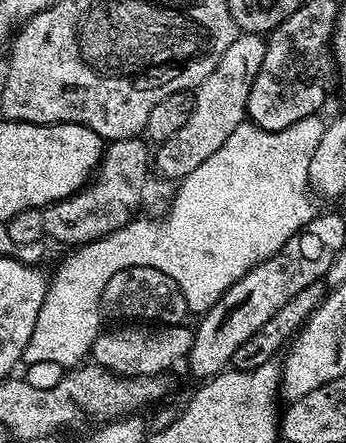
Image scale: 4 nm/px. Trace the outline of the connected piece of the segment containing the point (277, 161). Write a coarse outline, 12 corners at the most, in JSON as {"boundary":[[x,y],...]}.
{"boundary":[[318,115],[244,122],[164,220],[76,247],[23,351],[92,355],[113,274],[173,273],[212,308],[316,216]]}

